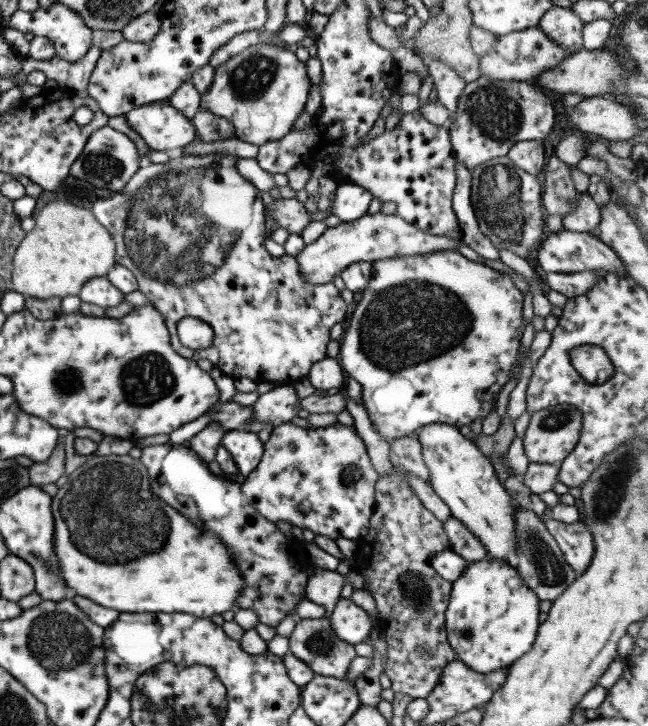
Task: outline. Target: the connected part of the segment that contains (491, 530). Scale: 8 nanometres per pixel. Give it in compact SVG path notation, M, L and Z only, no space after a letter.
M433 423L417 429L417 441L421 445L421 459L429 470L427 481L433 492L448 506L450 516L459 520L485 548L488 559L495 559L495 562L514 566L514 559L517 555L517 537L515 537L515 501L499 484L499 480L487 460L477 446L470 439L463 437L458 429L447 424Z

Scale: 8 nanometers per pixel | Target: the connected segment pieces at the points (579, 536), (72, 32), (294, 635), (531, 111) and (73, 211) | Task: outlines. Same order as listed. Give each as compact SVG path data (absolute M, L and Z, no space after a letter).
M548 517L544 518L544 526L562 552L563 560L576 574L582 574L589 566L594 550L589 529L579 520L564 523Z
M53 2L49 8L37 8L32 12L16 10L4 23L4 27L15 28L22 33L32 32L33 36L47 37L56 55L67 62L75 62L83 58L83 54L89 50L89 44L91 44L91 29L85 26L83 20L71 8L59 2Z
M327 614L319 618L296 619L294 628L288 636L288 648L288 653L299 658L314 675L331 676L339 680L345 680L345 671L351 659L356 656L353 645L339 640L333 634Z
M479 76L477 80L468 82L461 90L453 110L453 124L448 124L450 147L457 164L473 172L473 167L498 156L505 156L516 142L526 140L541 141L551 132L555 124L553 102L539 88L528 81L521 80L489 80Z
M59 200L45 204L33 218L35 226L13 256L9 290L27 298L77 296L86 280L106 276L114 266L114 241L87 208Z

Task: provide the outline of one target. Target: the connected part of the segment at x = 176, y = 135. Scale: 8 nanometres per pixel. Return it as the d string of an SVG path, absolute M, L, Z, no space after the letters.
M164 101L139 105L121 117L129 124L131 135L138 135L159 152L171 154L194 140L191 120Z

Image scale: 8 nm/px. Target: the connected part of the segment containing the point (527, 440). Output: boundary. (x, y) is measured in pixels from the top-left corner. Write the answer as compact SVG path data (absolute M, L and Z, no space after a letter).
M555 404L531 413L529 424L523 433L523 452L529 463L558 465L571 452L579 439L581 412L571 404Z

